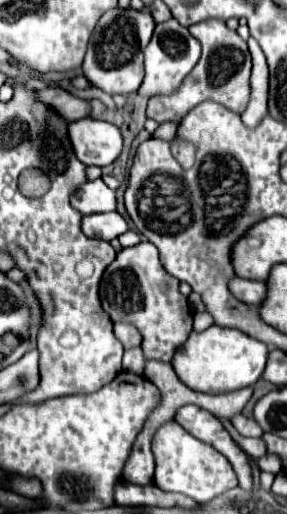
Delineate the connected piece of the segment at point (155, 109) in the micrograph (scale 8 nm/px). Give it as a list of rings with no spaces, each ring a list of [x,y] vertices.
[[[204,20],[198,22],[194,26],[190,26],[190,34],[200,40],[202,44],[202,58],[198,60],[198,66],[186,76],[186,82],[182,82],[182,86],[178,88],[178,94],[172,94],[170,98],[166,96],[158,96],[158,98],[150,98],[148,100],[148,108],[146,108],[146,116],[156,120],[158,124],[162,122],[176,122],[180,124],[182,118],[200,102],[204,100],[214,100],[220,102],[222,106],[226,106],[228,110],[242,114],[248,106],[248,98],[250,98],[250,52],[246,42],[238,36],[236,30],[230,30],[224,20]]]

